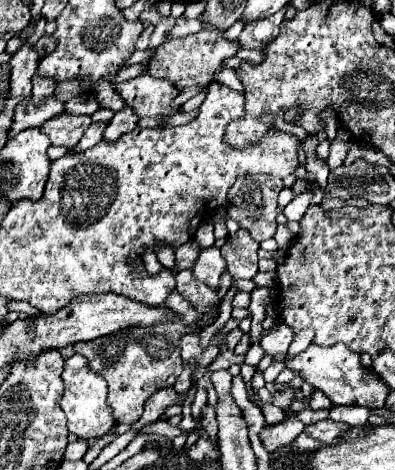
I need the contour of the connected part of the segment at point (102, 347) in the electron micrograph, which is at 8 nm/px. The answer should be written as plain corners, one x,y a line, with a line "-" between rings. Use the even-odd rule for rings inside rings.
176,316
168,324
154,328
126,328
104,338
74,344
74,350
88,358
92,372
100,372
108,380
108,406
118,424
132,424
142,416
144,402
160,388
174,386
182,374
182,358
178,340
188,332
182,318

